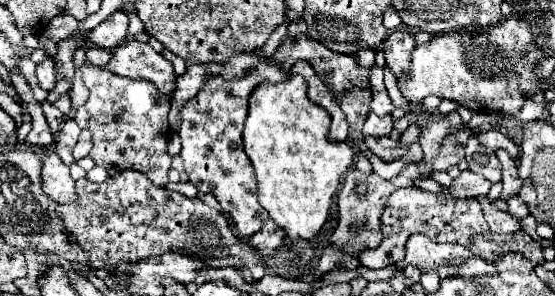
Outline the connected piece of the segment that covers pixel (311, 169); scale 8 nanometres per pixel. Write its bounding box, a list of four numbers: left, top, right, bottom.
[242,75,356,239]

